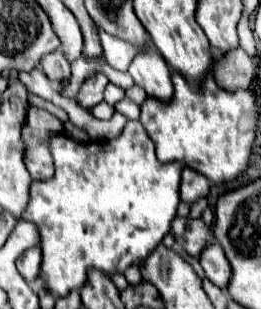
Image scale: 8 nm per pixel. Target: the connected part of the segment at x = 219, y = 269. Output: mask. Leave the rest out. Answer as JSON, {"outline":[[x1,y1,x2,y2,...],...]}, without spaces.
{"outline":[[213,241,213,245,201,253,199,261,201,261,201,267,205,269,205,275,209,277,209,281,225,291,231,281,231,265,225,257,225,251,217,245,217,241]]}

